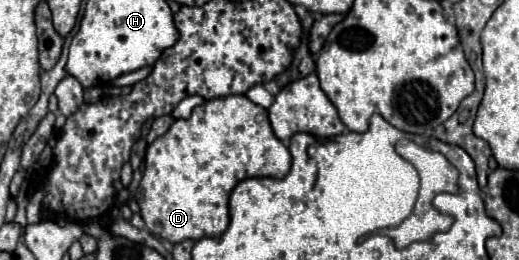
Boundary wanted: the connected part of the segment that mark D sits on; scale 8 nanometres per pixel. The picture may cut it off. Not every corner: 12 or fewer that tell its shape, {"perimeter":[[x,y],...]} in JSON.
{"perimeter":[[243,94],[207,100],[145,152],[151,234],[219,238],[229,194],[283,178],[287,146]]}

